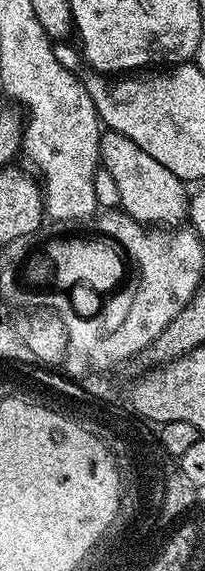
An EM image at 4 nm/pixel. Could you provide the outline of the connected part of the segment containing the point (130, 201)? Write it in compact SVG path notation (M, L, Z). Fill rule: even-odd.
M103 131L98 138L98 159L101 167L112 174L120 189L121 211L128 213L139 224L147 226L178 226L188 216L188 188L168 166L160 166L148 150L140 150L132 138L119 132Z

